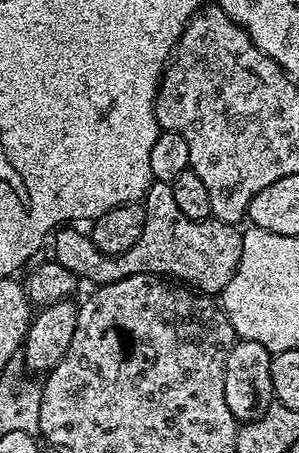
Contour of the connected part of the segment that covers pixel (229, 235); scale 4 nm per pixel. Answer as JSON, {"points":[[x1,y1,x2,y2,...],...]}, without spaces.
{"points":[[161,180,150,185,144,196,143,205,146,226,142,230,142,238,138,238,138,242,134,242,134,246,130,246,130,250,126,250,120,256,105,256,102,252,89,251,89,256,84,260,84,276,92,283,92,286,113,284,122,278,130,278,134,274,146,274,147,276,171,278,181,285,205,294,223,293,230,278,234,278,236,267,240,261,242,254,241,233,233,225,223,224,221,220,215,218,206,220,186,218,186,214,182,214,182,210,178,210,178,206,174,202,172,185]]}

